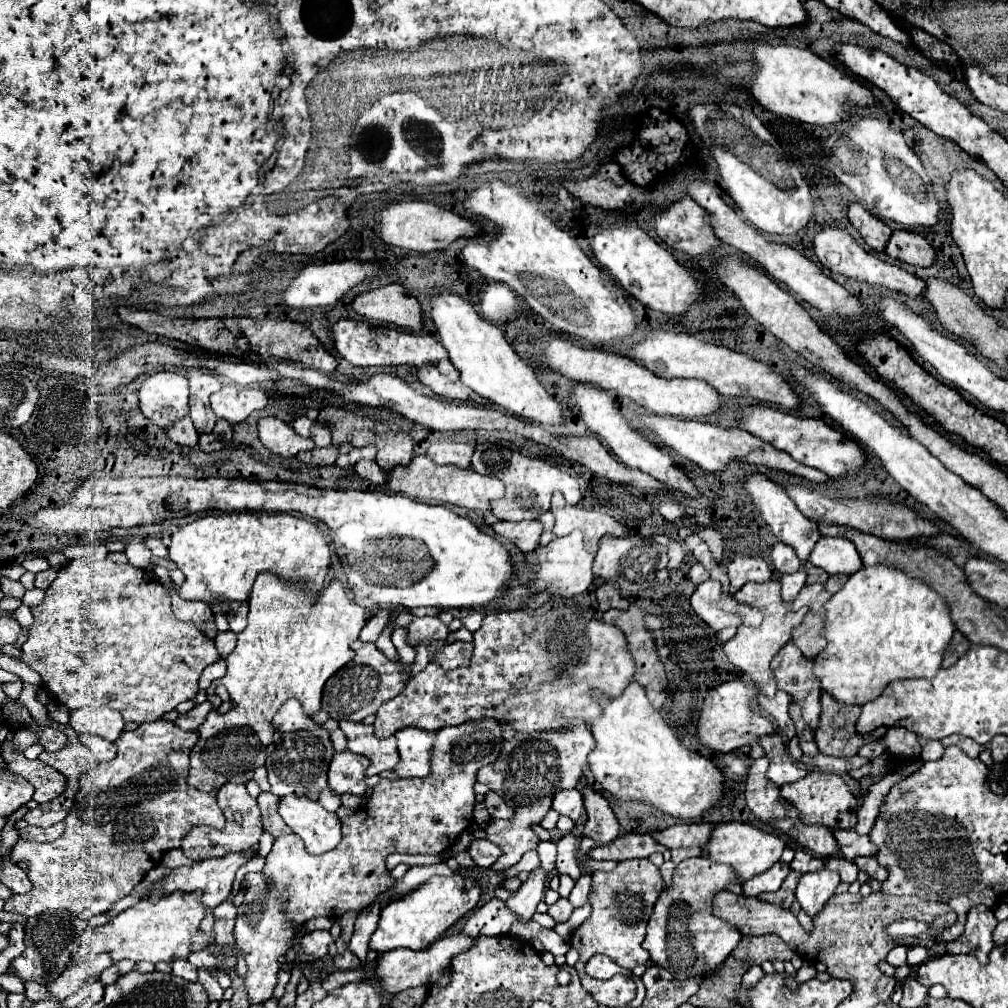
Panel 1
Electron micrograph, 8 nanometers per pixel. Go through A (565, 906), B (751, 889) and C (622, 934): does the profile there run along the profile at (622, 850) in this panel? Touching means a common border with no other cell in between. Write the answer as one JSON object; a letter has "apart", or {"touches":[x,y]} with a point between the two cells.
{"A":"apart","B":"apart","C":{"touches":[633,858]}}

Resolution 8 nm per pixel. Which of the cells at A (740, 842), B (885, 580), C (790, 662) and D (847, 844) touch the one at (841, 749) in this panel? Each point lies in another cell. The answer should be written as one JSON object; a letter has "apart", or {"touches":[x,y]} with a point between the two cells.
{"A":"apart","B":{"touches":[840,701]},"C":{"touches":[821,710]},"D":"apart"}

